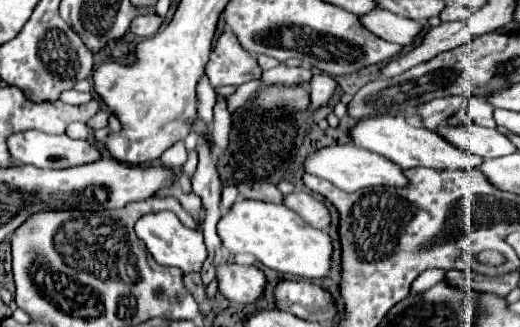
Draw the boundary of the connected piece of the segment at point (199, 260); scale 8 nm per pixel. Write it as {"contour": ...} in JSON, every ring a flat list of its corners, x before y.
{"contour":[[170,211,148,213,148,215,140,217,136,221,136,235,140,237,140,241,144,241,146,249,152,253,156,263,178,267,184,273,200,271,200,267,202,267,202,263,204,263,204,259,208,255,204,239,202,239,202,233,184,227,182,221,174,213,170,213]]}

